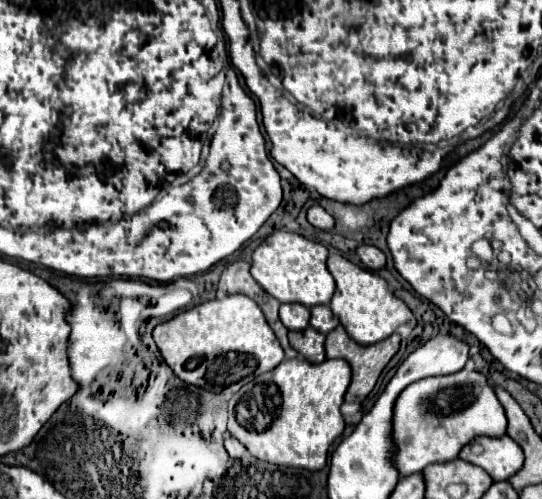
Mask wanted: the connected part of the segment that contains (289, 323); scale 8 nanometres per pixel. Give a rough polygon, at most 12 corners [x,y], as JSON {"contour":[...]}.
{"contour":[[282,304],[280,320],[288,330],[304,330],[310,310]]}

